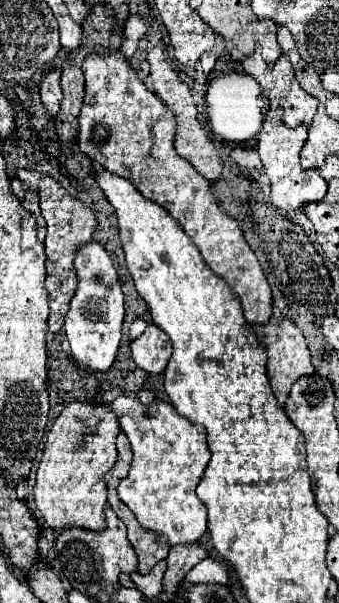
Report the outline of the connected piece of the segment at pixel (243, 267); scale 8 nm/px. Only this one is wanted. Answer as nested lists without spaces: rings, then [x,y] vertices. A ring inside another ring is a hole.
[[[120,52],[108,56],[88,56],[82,64],[86,76],[84,106],[78,116],[78,146],[108,172],[130,180],[148,200],[158,202],[182,226],[190,240],[198,246],[208,268],[226,280],[238,296],[248,324],[266,324],[272,316],[270,284],[246,244],[234,218],[224,214],[216,204],[210,182],[180,158],[174,150],[174,114],[152,92],[146,90],[136,70]]]

